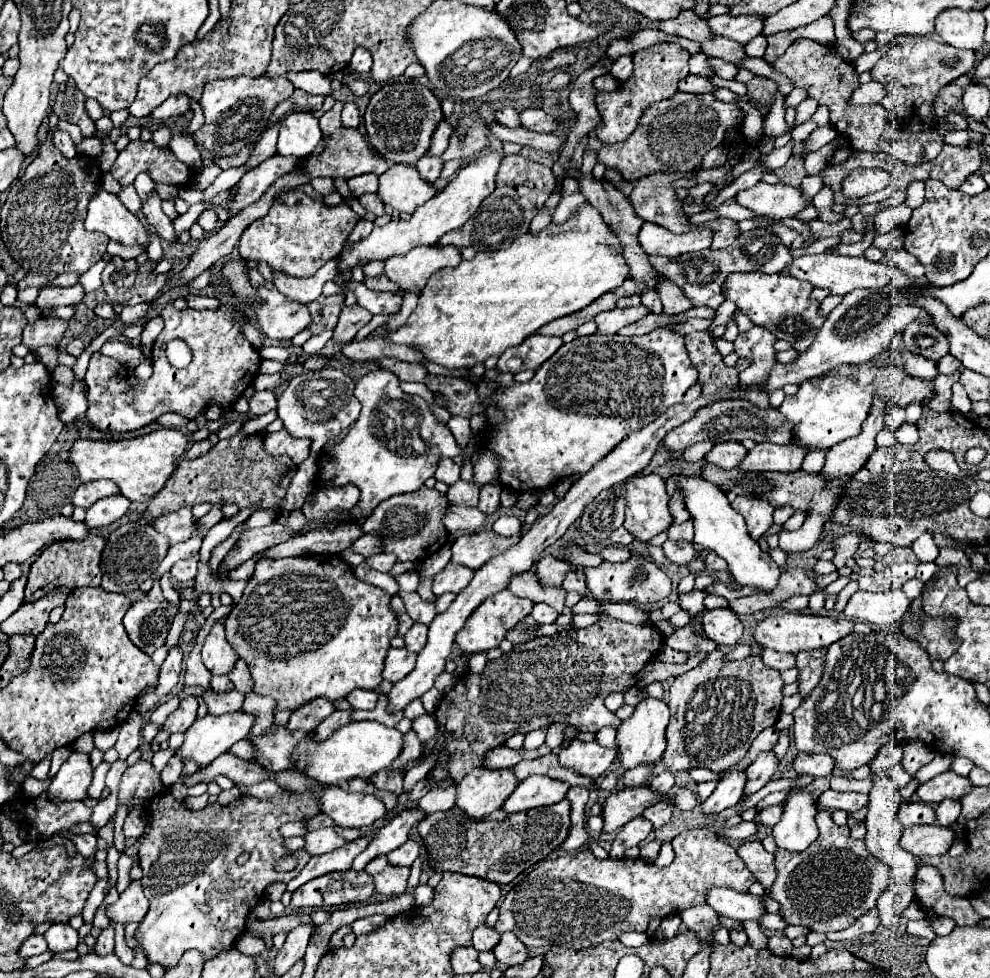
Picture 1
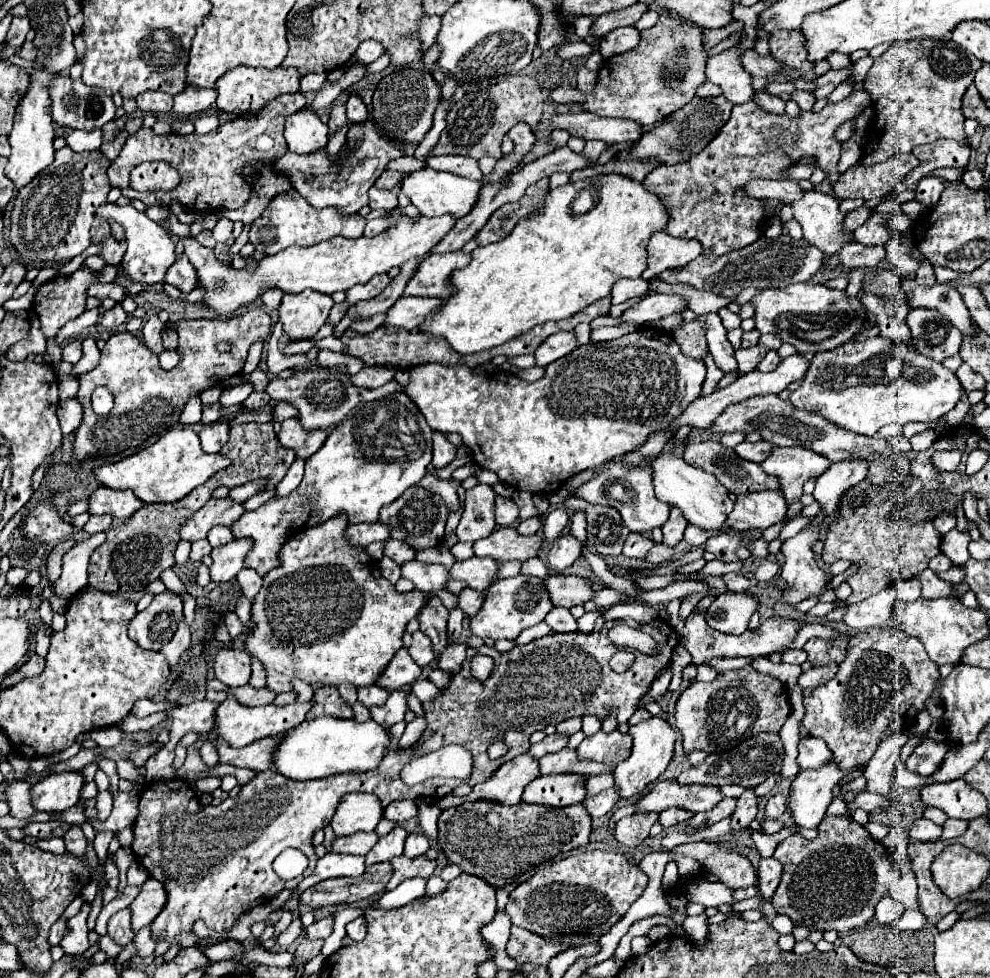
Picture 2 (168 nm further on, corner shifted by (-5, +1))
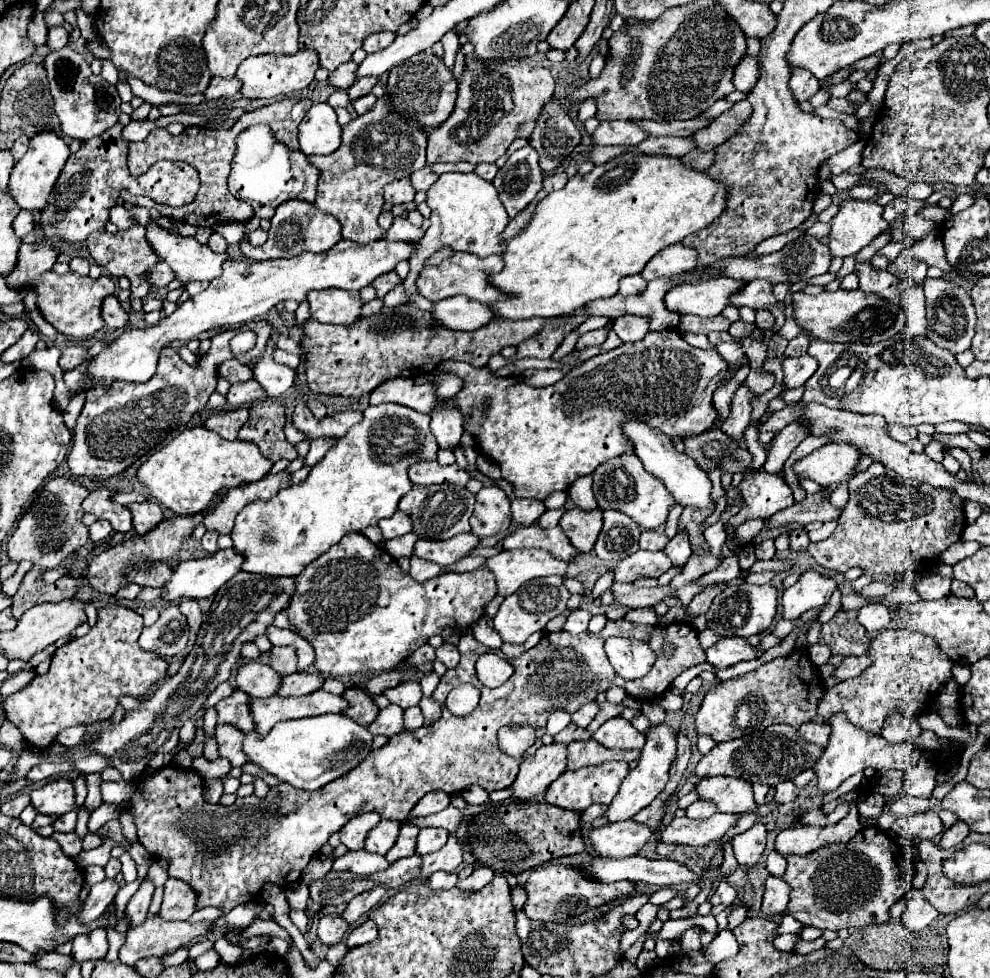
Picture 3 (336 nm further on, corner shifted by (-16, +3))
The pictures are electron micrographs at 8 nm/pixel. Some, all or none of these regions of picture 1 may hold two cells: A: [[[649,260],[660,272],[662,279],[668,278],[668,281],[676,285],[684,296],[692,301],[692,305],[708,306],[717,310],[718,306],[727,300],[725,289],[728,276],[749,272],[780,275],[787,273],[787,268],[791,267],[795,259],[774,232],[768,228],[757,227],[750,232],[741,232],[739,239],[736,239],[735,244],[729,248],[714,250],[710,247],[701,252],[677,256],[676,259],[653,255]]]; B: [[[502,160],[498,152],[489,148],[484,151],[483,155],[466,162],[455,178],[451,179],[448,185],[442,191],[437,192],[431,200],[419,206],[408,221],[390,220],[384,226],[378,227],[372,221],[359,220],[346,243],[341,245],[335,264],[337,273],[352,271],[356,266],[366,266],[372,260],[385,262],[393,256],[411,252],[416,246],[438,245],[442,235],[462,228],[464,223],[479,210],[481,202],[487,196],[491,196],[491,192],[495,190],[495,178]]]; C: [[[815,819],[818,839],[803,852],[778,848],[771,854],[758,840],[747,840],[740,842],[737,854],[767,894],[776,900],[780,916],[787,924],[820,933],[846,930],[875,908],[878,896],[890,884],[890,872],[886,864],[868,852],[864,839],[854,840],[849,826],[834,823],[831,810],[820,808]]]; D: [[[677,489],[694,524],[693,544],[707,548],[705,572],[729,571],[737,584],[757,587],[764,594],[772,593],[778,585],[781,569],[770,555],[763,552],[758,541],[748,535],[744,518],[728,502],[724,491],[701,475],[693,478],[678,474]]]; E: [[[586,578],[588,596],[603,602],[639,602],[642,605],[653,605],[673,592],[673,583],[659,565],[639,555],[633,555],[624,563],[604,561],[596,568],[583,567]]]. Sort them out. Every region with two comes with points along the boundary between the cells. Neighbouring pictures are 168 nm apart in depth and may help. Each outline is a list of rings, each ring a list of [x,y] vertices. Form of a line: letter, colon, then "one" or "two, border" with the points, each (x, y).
A: one
B: two, border (374, 225), (366, 237), (346, 243)
C: two, border (774, 854), (776, 876), (767, 891)
D: two, border (710, 551), (715, 551), (725, 561), (727, 569)
E: one

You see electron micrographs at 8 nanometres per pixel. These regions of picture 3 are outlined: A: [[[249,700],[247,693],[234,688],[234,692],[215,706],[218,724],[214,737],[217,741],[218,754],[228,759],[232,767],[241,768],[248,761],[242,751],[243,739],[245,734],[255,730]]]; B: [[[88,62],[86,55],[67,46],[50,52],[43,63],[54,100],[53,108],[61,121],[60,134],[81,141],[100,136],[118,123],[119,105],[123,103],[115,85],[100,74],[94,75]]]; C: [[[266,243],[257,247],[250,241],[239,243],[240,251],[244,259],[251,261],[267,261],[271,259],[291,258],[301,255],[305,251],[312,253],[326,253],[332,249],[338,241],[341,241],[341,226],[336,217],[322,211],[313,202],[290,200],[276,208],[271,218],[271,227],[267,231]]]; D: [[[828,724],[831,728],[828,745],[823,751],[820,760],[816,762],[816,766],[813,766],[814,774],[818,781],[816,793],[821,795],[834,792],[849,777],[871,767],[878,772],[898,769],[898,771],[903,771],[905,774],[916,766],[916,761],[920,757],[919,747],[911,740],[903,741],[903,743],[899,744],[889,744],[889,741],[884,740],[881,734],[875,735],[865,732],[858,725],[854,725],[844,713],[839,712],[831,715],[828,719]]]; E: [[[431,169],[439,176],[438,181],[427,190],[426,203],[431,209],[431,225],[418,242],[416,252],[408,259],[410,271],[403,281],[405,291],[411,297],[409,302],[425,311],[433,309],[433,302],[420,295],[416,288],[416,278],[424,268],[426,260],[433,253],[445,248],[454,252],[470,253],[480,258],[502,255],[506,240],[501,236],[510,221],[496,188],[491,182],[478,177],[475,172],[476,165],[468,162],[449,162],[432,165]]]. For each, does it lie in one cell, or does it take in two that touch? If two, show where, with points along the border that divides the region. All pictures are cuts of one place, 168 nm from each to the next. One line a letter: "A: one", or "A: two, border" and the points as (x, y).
A: two, border (218, 724), (233, 724), (244, 734)
B: one
C: one
D: one
E: two, border (474, 172), (449, 171), (438, 175)

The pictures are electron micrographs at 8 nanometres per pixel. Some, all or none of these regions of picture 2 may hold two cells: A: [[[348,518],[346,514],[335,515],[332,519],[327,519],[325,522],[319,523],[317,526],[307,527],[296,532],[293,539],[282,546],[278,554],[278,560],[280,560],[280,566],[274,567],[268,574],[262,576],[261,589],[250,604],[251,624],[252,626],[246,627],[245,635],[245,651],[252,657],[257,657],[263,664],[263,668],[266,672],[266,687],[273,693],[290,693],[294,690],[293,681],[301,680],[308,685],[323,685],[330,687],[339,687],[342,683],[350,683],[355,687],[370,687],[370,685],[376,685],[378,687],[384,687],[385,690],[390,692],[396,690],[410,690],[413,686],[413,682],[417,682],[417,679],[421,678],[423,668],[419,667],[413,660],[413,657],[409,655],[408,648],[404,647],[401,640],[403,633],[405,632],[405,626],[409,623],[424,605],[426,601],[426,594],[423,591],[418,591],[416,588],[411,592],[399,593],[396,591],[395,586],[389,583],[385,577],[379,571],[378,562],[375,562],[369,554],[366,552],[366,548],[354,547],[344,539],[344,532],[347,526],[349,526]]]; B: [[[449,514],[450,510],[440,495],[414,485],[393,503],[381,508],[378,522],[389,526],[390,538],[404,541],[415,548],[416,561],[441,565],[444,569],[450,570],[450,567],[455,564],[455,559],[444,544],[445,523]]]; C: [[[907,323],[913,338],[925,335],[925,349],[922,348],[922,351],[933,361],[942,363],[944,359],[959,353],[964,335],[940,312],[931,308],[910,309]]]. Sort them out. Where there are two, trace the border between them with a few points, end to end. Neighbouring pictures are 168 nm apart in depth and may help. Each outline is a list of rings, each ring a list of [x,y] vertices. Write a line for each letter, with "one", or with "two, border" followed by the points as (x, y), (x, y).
A: two, border (403, 646), (384, 667), (376, 679), (376, 683)
B: two, border (443, 544), (427, 547), (416, 552)
C: one

